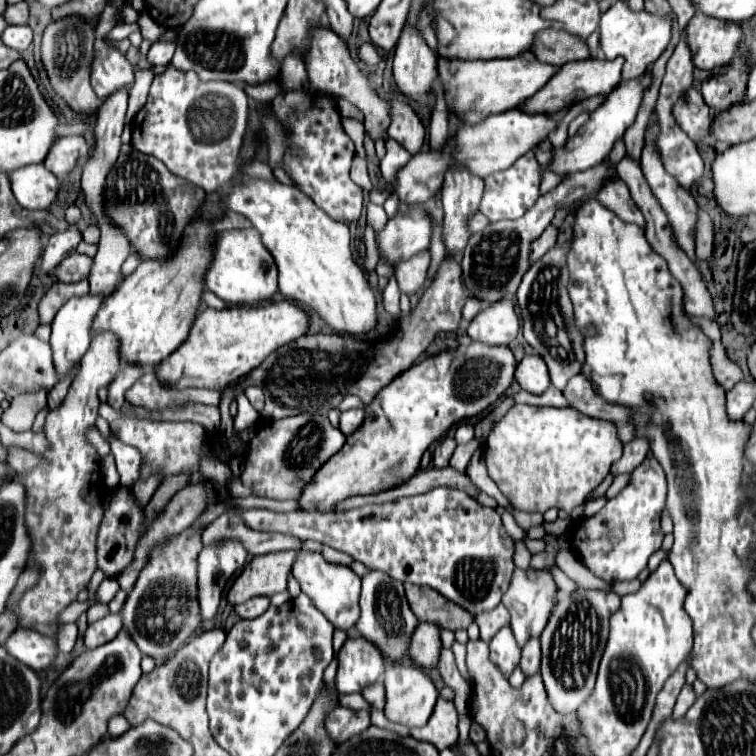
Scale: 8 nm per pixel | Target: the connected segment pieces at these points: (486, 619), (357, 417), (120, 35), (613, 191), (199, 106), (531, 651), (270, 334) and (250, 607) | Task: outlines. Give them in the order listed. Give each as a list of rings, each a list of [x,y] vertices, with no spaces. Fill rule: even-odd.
[[[500,603],[498,607],[494,607],[492,611],[484,611],[482,615],[476,617],[476,623],[480,627],[480,637],[482,641],[490,641],[494,637],[494,633],[502,627],[510,623],[510,613],[506,611],[506,607]]]
[[[348,409],[340,415],[340,431],[344,435],[350,435],[360,427],[362,421],[364,421],[364,409]]]
[[[122,23],[122,25],[114,27],[114,33],[108,33],[108,39],[110,41],[120,41],[120,39],[126,39],[134,31],[138,31],[138,25],[126,25],[126,23]]]
[[[616,181],[616,183],[608,183],[604,185],[596,195],[594,199],[598,199],[602,205],[606,205],[608,209],[612,209],[620,219],[624,219],[626,223],[636,223],[638,227],[644,229],[644,215],[642,211],[638,209],[638,205],[630,199],[630,191],[628,187],[622,183],[622,181]]]
[[[168,65],[166,71],[156,75],[152,81],[148,101],[144,105],[144,119],[140,127],[132,127],[132,145],[140,153],[160,159],[174,175],[202,187],[206,193],[212,193],[230,183],[238,171],[238,155],[246,137],[248,117],[250,99],[240,85],[228,81],[200,81],[194,71],[178,71]]]
[[[538,637],[528,639],[526,647],[522,647],[520,667],[522,667],[524,675],[534,675],[536,671],[540,671],[540,641],[538,641]]]
[[[286,299],[252,307],[226,307],[220,311],[206,307],[206,311],[198,313],[188,339],[168,355],[166,361],[154,367],[154,371],[158,371],[162,383],[170,387],[210,387],[222,391],[258,367],[266,355],[306,333],[308,315]]]
[[[252,597],[242,605],[236,605],[234,611],[240,619],[254,619],[258,615],[262,615],[266,609],[270,607],[270,599],[268,597]]]

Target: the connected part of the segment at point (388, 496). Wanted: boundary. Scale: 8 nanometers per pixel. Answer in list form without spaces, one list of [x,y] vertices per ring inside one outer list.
[[[442,467],[442,469],[428,469],[422,471],[418,475],[414,475],[412,479],[408,479],[406,483],[384,491],[380,495],[368,495],[368,497],[352,497],[346,499],[344,503],[340,503],[334,511],[348,511],[348,509],[356,509],[368,503],[386,503],[386,501],[394,501],[398,497],[406,497],[406,495],[416,495],[416,493],[426,493],[434,487],[450,487],[450,489],[460,489],[466,491],[470,497],[474,497],[478,503],[482,503],[484,507],[496,507],[496,501],[492,497],[488,497],[486,493],[478,493],[476,487],[470,483],[470,479],[466,477],[466,473],[458,473],[452,467]]]

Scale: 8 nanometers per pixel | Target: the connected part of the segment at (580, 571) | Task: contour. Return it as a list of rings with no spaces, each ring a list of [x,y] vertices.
[[[562,551],[558,557],[556,557],[556,565],[572,579],[576,581],[580,587],[586,587],[586,589],[604,589],[604,591],[612,591],[610,585],[606,585],[602,579],[598,579],[594,573],[590,573],[582,563],[578,563],[570,551]]]

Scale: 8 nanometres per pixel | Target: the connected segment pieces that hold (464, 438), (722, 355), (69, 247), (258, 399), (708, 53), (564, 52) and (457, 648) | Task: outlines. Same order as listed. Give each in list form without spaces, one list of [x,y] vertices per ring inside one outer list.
[[[470,423],[458,425],[458,429],[456,429],[456,441],[458,443],[468,443],[472,439],[472,435],[474,435],[474,425],[470,425]]]
[[[714,341],[712,347],[714,347],[714,349],[710,351],[710,357],[712,357],[714,375],[716,375],[716,379],[720,379],[718,383],[728,391],[728,389],[732,389],[736,383],[740,383],[740,381],[744,379],[742,369],[740,369],[734,361],[728,359],[726,349],[722,347],[720,341]]]
[[[70,225],[68,231],[64,233],[56,233],[50,237],[44,253],[42,253],[42,263],[40,269],[46,275],[54,275],[54,267],[58,267],[58,263],[62,259],[66,259],[68,255],[72,255],[78,247],[78,243],[82,241],[80,233],[78,233],[78,225]]]
[[[246,387],[246,397],[250,399],[250,403],[252,403],[252,407],[256,409],[256,411],[262,411],[262,407],[264,407],[264,393],[258,389],[258,387]]]
[[[694,15],[686,25],[686,43],[692,53],[692,63],[698,69],[716,69],[738,53],[742,45],[742,29],[734,21],[722,21]]]
[[[560,27],[542,31],[542,35],[534,39],[534,47],[530,47],[530,51],[536,53],[538,59],[542,59],[542,63],[550,63],[558,67],[568,61],[580,61],[590,57],[586,43],[570,33],[566,35],[564,29],[560,31]]]
[[[454,643],[452,651],[454,651],[454,655],[456,655],[456,663],[458,663],[458,669],[460,669],[462,677],[472,685],[472,677],[470,677],[468,667],[466,667],[466,647],[464,647],[464,645],[460,645],[460,643]]]

